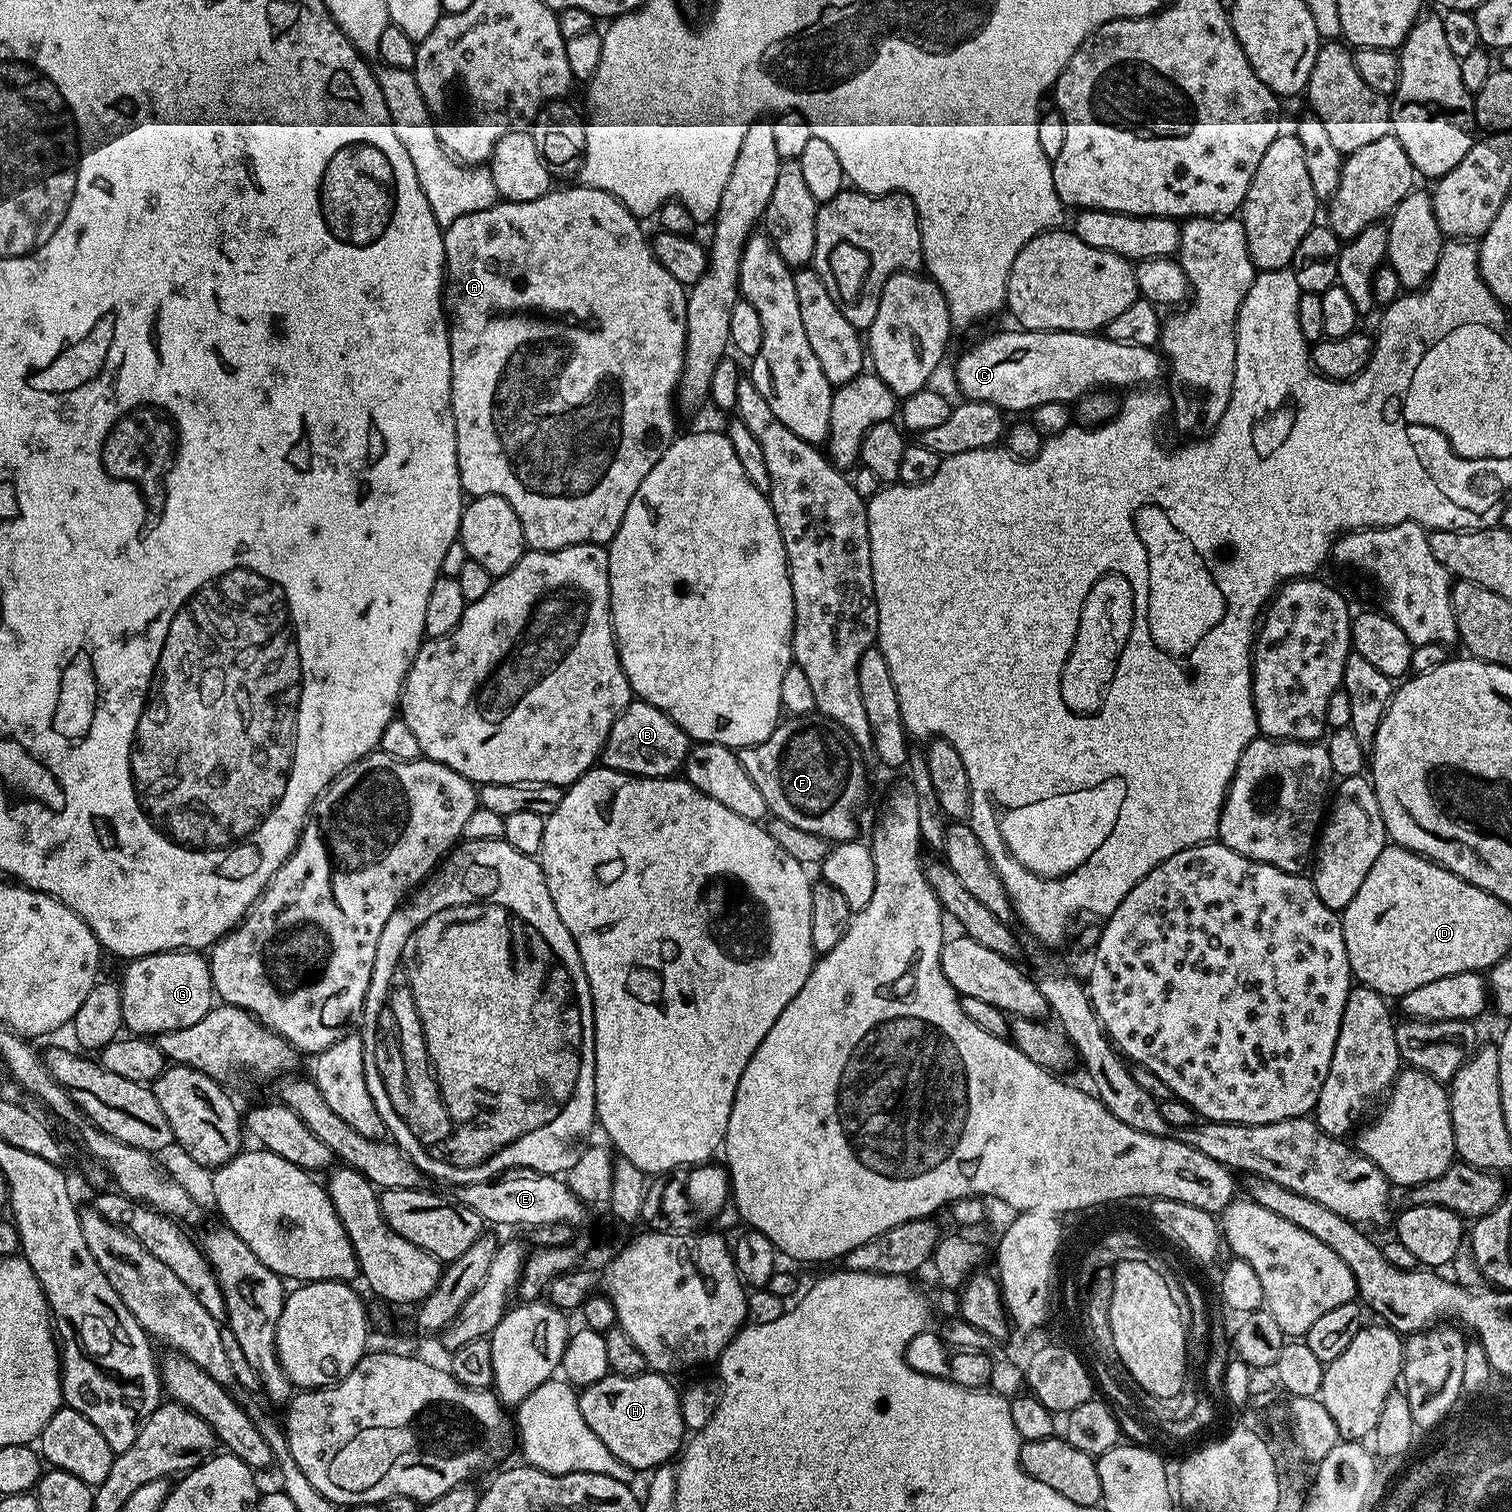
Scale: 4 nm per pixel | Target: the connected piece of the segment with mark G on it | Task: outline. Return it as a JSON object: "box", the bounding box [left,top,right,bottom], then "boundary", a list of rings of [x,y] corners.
{"box":[119,951,214,1038],"boundary":[[[199,951],[159,952],[129,959],[124,977],[119,977],[123,1027],[140,1038],[155,1038],[161,1032],[194,1026],[214,1006],[212,966]]]}

